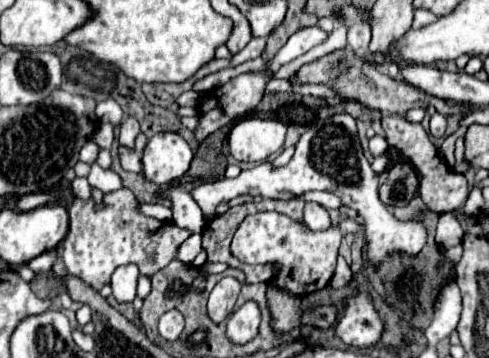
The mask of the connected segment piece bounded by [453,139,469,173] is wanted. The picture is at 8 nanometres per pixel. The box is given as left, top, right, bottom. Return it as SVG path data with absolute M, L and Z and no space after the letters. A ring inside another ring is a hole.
M463 139L457 141L457 147L455 147L455 167L453 169L459 171L459 173L467 173L467 169L469 169L469 163L463 157Z

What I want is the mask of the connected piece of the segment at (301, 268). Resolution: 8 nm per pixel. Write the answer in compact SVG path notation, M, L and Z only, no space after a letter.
M259 211L255 215L247 215L231 239L233 257L243 263L275 263L279 271L273 277L273 285L297 295L307 295L323 289L335 271L337 253L311 253L313 233L303 223L293 223L289 217L277 211Z

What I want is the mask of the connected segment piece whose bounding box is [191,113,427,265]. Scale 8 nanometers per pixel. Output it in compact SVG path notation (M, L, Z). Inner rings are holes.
M339 113L319 121L319 125L309 127L295 145L295 155L283 167L273 167L273 163L263 161L251 169L243 169L235 179L219 179L211 183L203 183L191 191L191 197L203 211L203 219L211 219L219 203L235 199L239 195L253 195L263 199L295 199L307 191L331 191L335 193L343 205L355 209L363 223L365 223L365 237L367 237L367 257L373 265L389 257L393 251L407 251L411 255L419 253L425 245L427 231L419 221L399 221L395 219L385 205L379 201L377 195L379 177L371 169L371 163L365 159L355 119L347 113Z

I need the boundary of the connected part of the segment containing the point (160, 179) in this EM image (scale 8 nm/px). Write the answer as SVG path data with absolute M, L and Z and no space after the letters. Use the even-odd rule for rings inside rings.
M157 133L143 149L143 177L155 185L167 185L179 179L193 159L193 151L177 133Z

